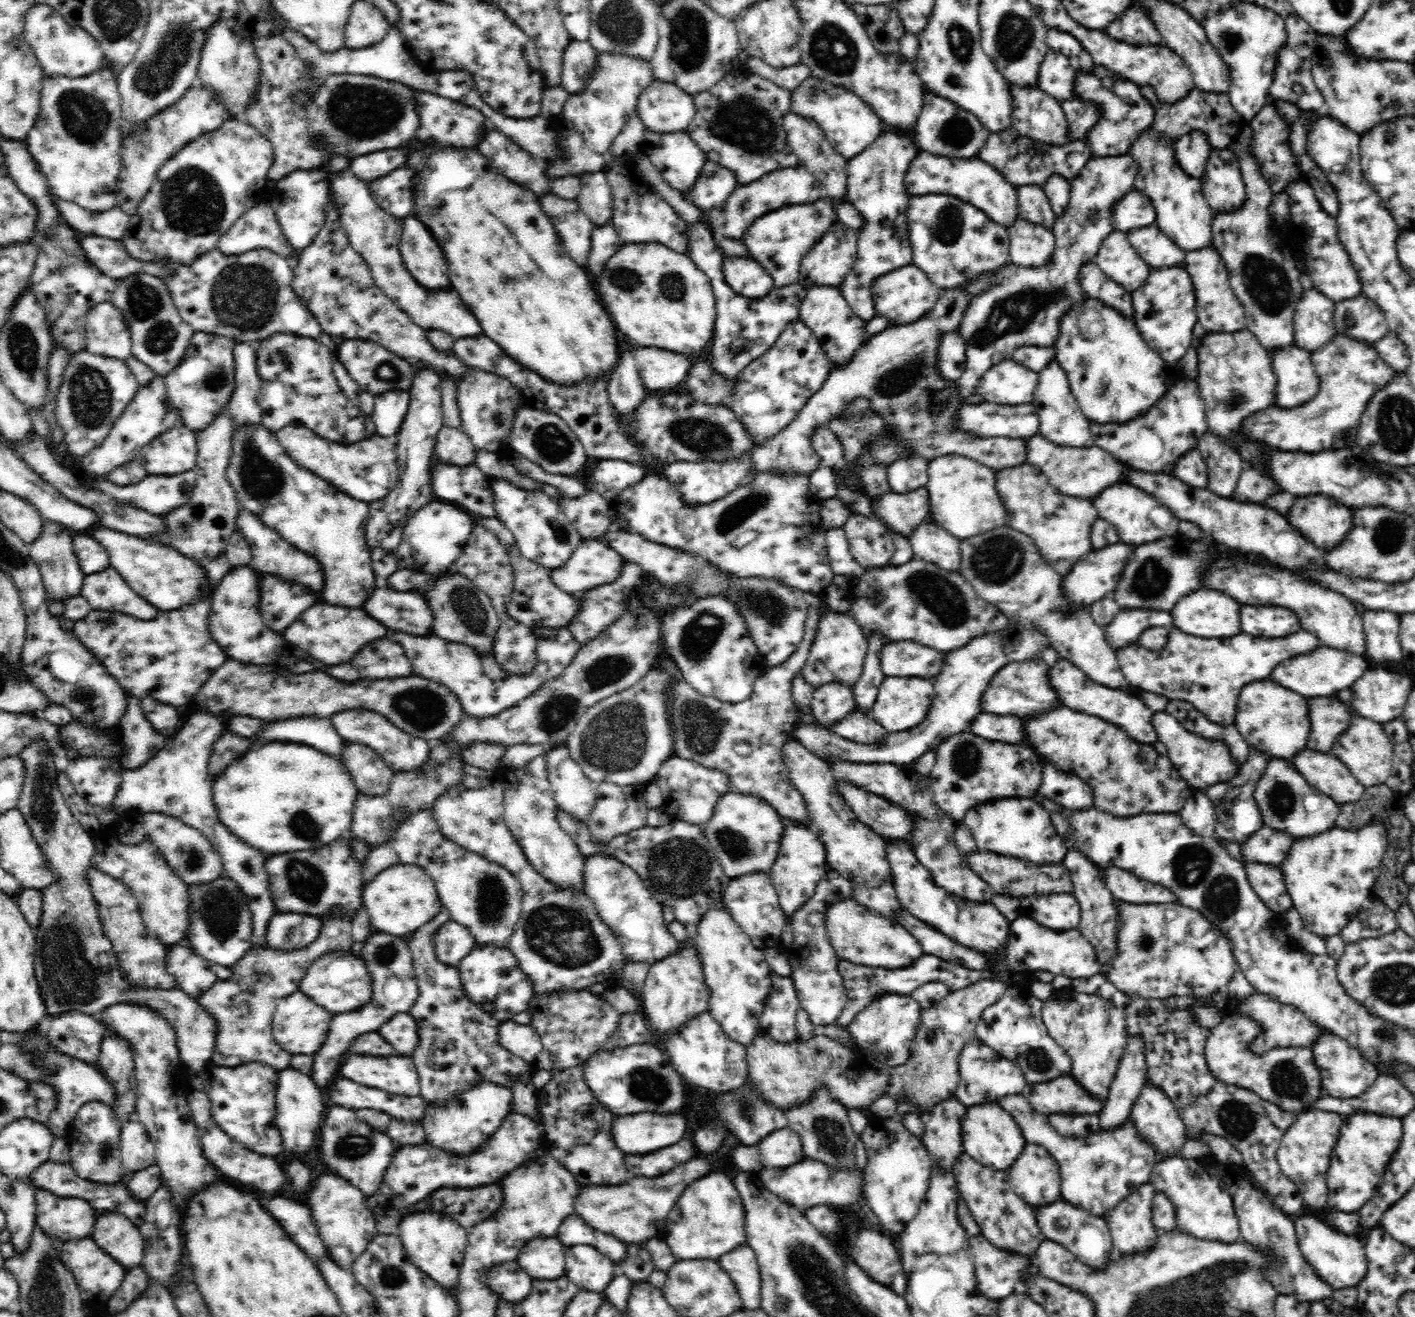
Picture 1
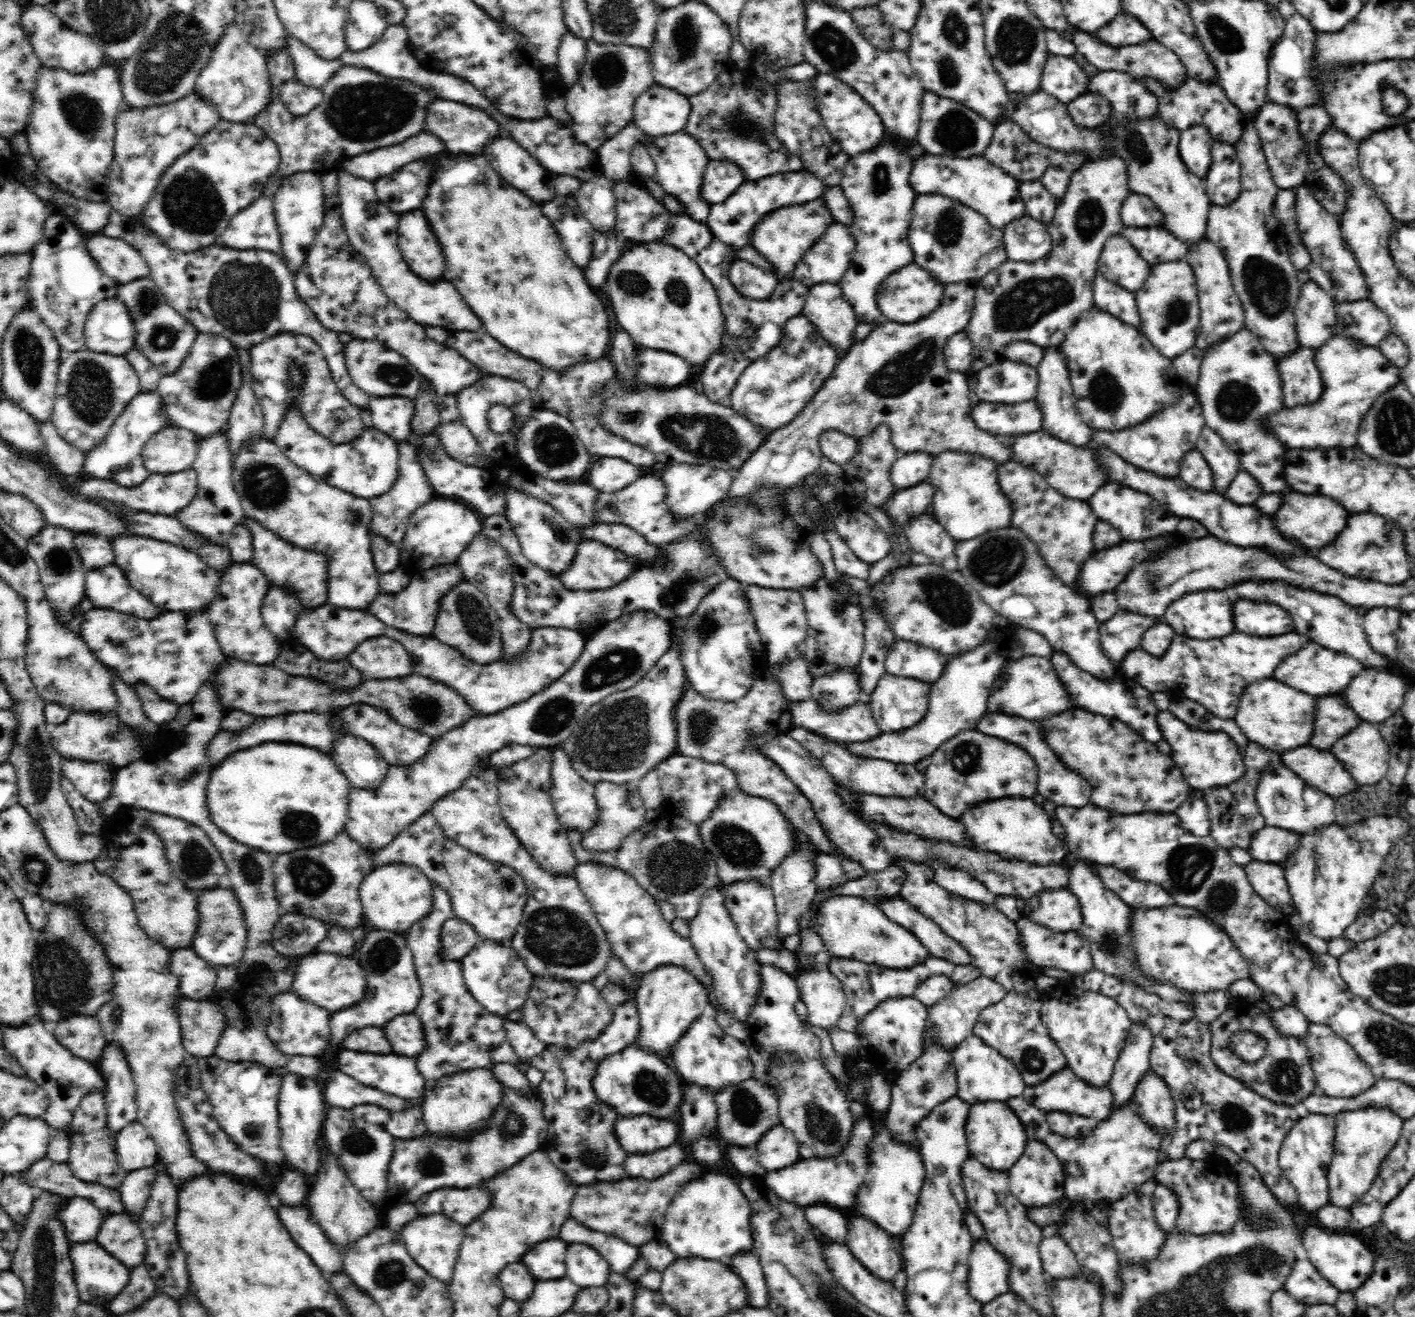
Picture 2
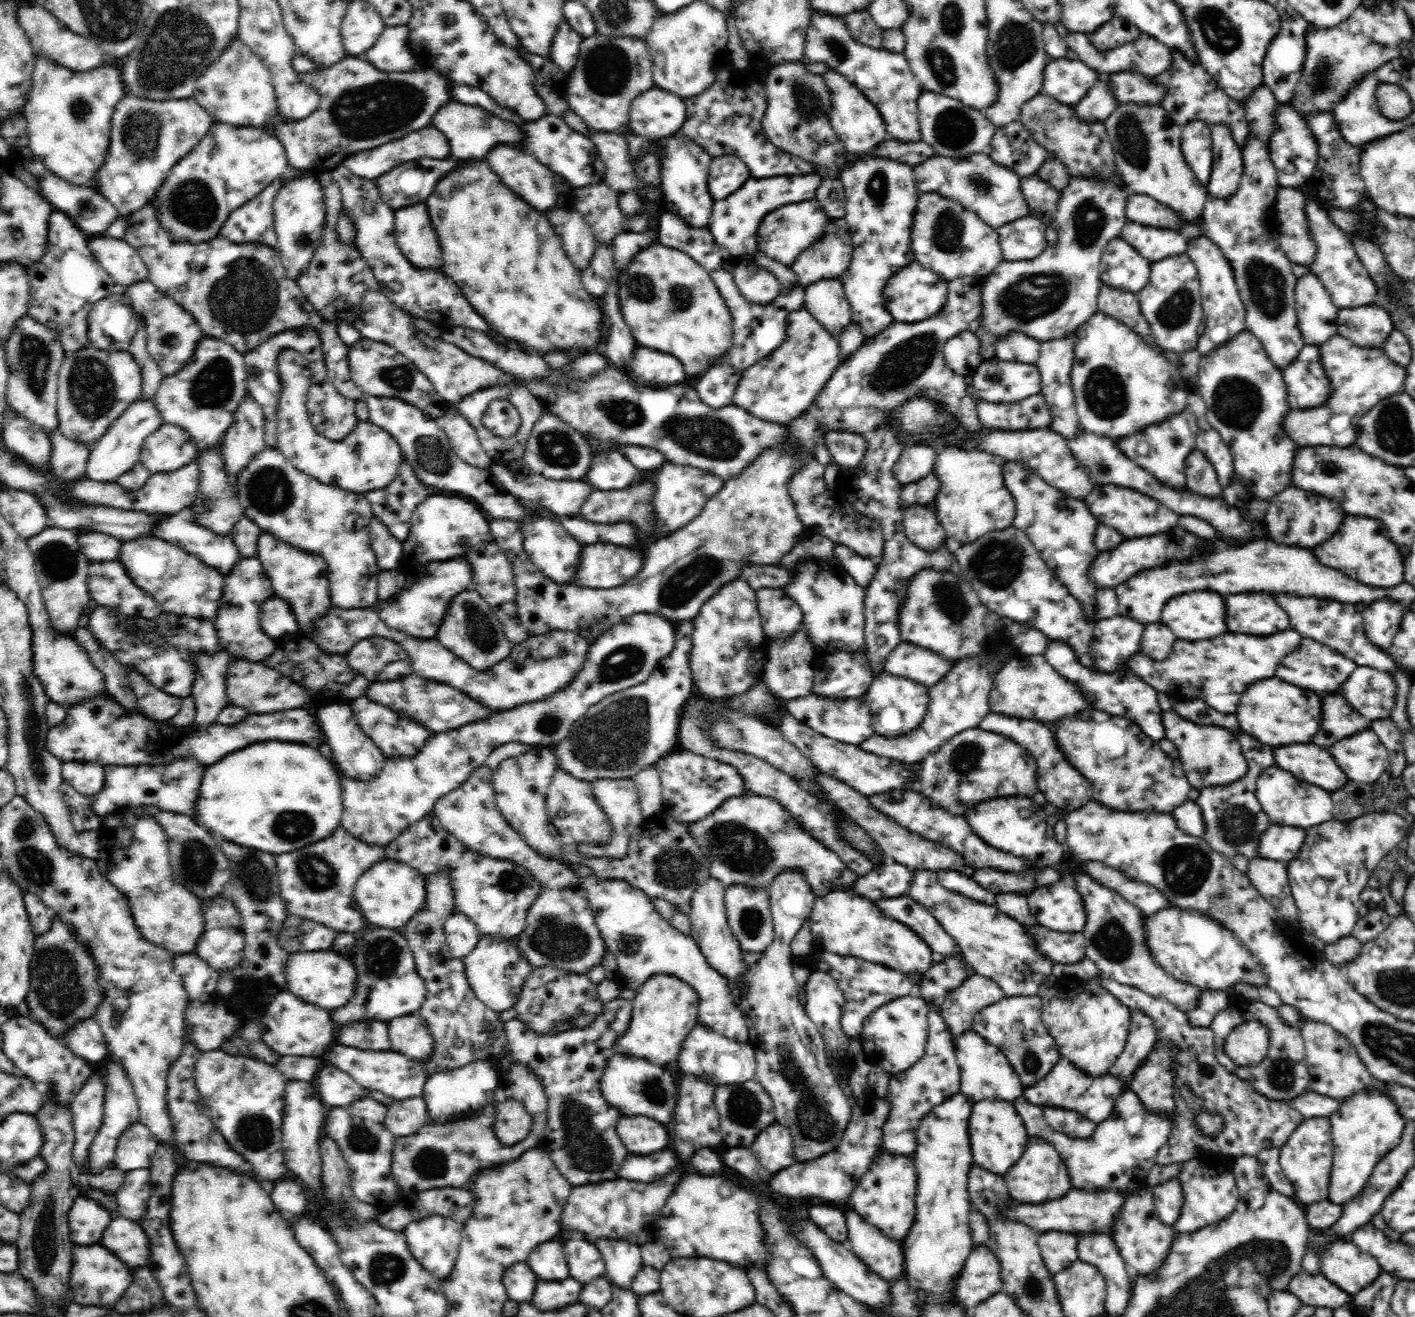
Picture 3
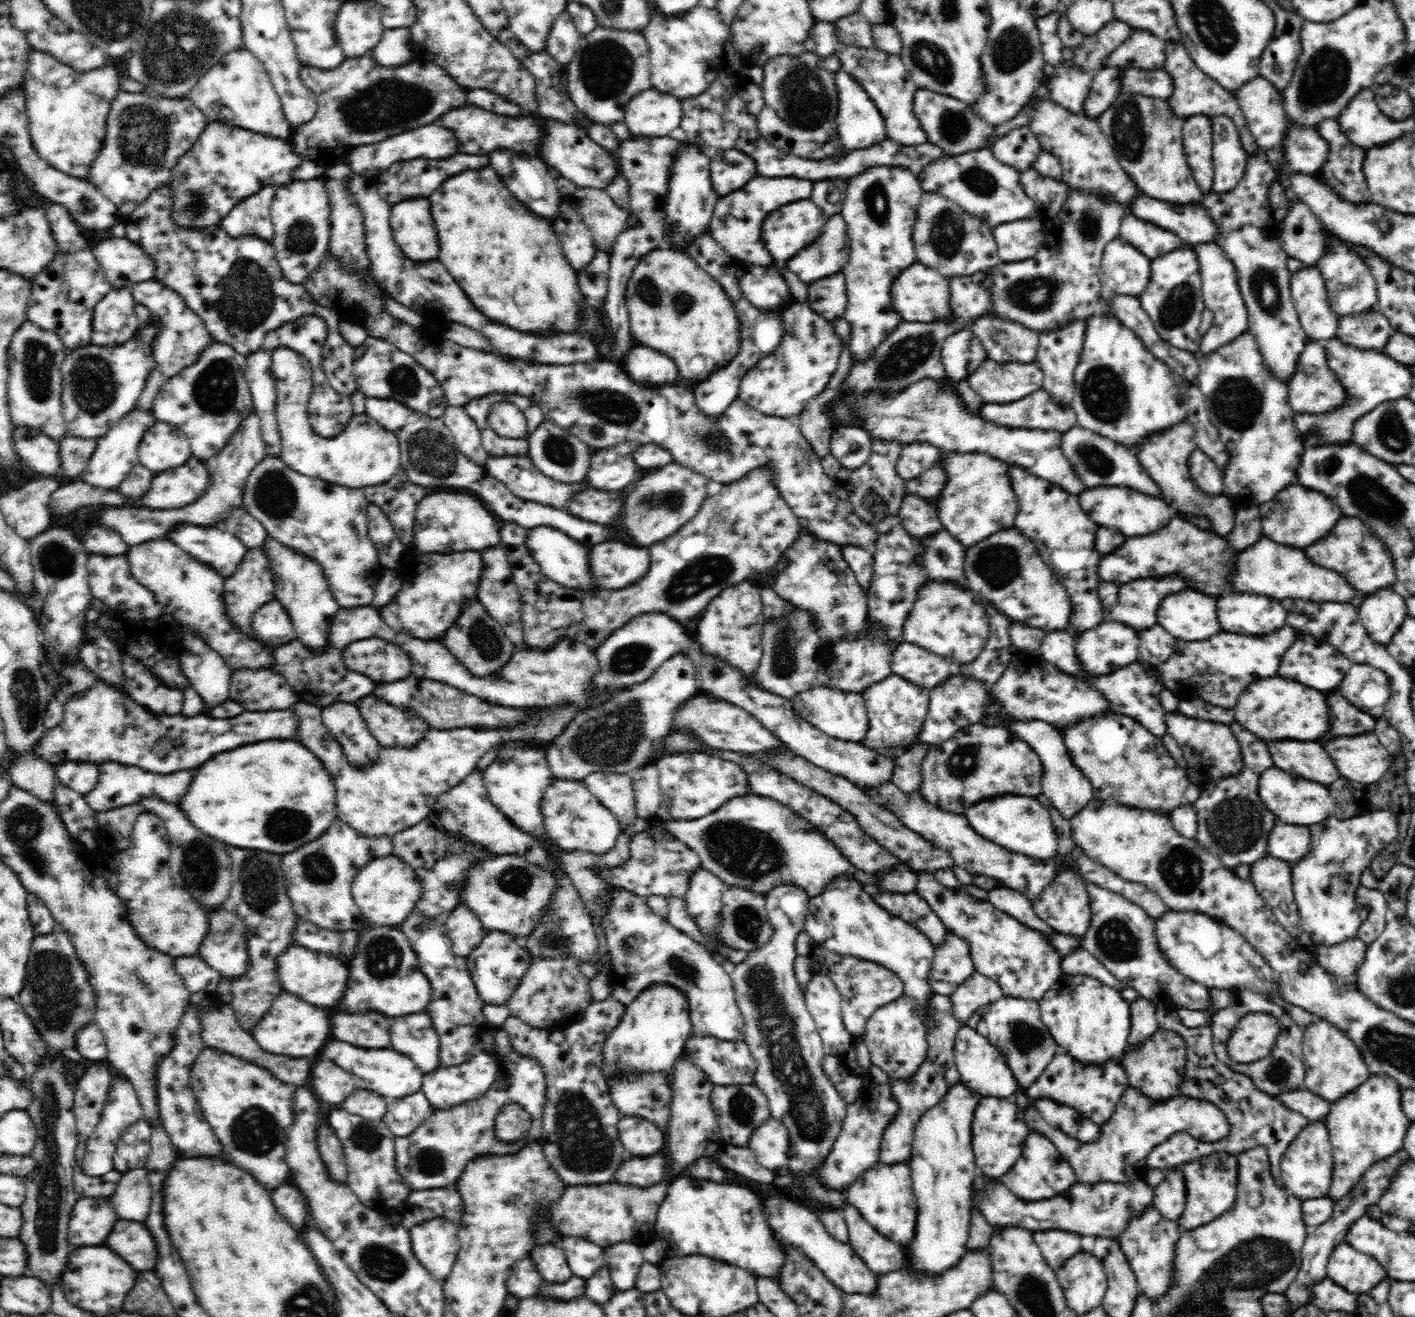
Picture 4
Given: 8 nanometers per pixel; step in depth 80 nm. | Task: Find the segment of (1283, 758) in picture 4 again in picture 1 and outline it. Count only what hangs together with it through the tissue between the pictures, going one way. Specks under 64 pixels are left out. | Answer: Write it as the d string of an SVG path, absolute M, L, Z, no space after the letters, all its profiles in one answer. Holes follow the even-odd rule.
M1304 750L1293 756L1291 761L1312 787L1338 804L1356 802L1364 794L1366 786L1332 754Z

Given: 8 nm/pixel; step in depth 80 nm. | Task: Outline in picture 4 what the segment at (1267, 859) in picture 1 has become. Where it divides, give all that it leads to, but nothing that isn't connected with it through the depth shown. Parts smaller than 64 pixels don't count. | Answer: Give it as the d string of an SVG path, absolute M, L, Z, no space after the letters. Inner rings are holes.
M1278 823L1268 832L1267 855L1294 863L1308 852L1311 834L1307 826Z

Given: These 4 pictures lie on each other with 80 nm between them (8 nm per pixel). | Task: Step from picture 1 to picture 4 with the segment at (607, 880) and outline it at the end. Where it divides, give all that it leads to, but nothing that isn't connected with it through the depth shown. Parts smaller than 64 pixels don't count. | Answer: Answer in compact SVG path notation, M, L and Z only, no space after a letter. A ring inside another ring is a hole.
M610 885L608 892L600 896L600 903L604 905L604 912L594 912L593 918L600 920L600 926L608 943L608 954L612 957L611 976L616 984L612 988L612 993L615 1000L628 1005L653 982L668 982L684 991L688 997L693 1024L691 1032L715 1036L722 1040L744 1041L744 1019L735 1000L731 976L727 968L709 954L706 946L695 942L690 936L671 926L666 918L654 913L647 905L647 897L631 890Z

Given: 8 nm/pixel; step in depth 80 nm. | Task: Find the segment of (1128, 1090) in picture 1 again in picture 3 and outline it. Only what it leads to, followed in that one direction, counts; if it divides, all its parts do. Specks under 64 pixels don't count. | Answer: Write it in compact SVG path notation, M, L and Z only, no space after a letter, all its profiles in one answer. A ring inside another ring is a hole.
M1133 1010L1124 1050L1110 1070L1110 1076L1122 1081L1122 1092L1129 1090L1131 1078L1140 1070L1140 1066L1146 1064L1156 1042L1154 1021L1148 1015Z

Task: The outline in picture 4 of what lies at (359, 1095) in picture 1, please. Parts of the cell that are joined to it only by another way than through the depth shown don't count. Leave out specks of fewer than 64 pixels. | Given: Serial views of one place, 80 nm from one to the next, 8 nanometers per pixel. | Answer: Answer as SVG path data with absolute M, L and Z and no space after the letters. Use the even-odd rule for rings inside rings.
M318 1060L314 1064L308 1086L312 1086L314 1094L322 1102L328 1102L332 1107L340 1106L358 1089L346 1070L338 1068L334 1062L328 1060Z

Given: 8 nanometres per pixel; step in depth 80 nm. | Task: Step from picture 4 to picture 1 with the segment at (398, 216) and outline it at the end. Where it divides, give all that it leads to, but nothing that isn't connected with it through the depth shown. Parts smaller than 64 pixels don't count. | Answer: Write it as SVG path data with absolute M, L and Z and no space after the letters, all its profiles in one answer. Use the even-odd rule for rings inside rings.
M412 215L405 217L399 249L406 268L422 287L432 291L448 289L450 278L444 254L428 228Z

